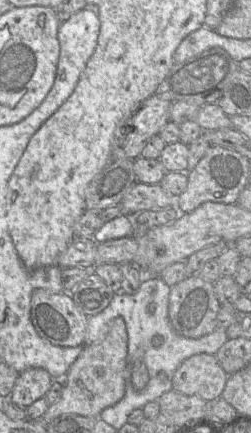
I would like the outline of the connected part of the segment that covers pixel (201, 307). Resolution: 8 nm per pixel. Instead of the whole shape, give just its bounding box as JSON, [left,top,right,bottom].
[168,274,221,338]

